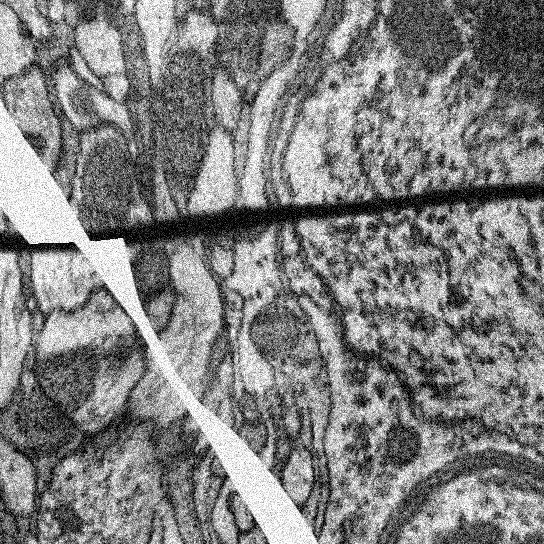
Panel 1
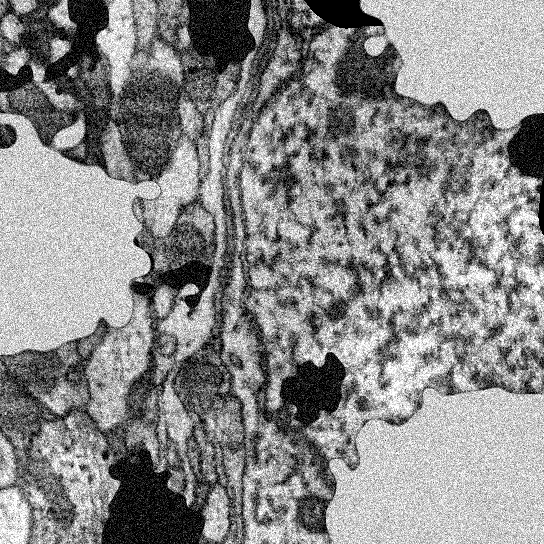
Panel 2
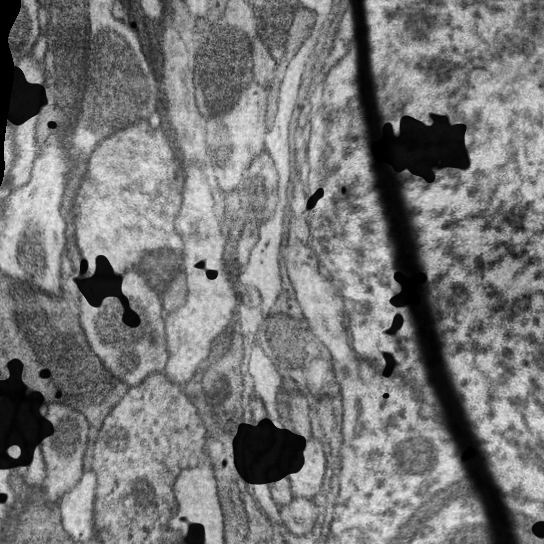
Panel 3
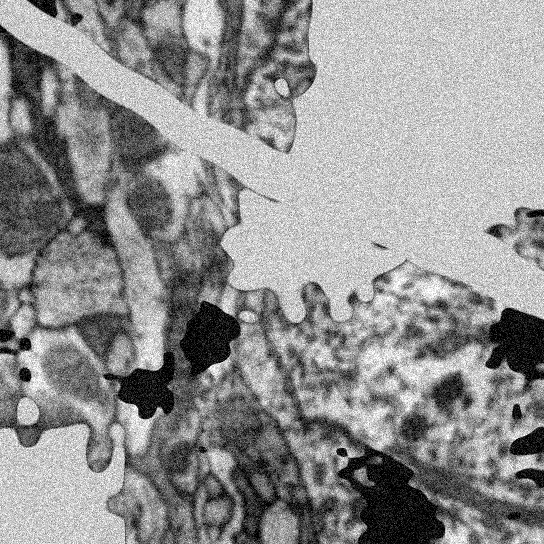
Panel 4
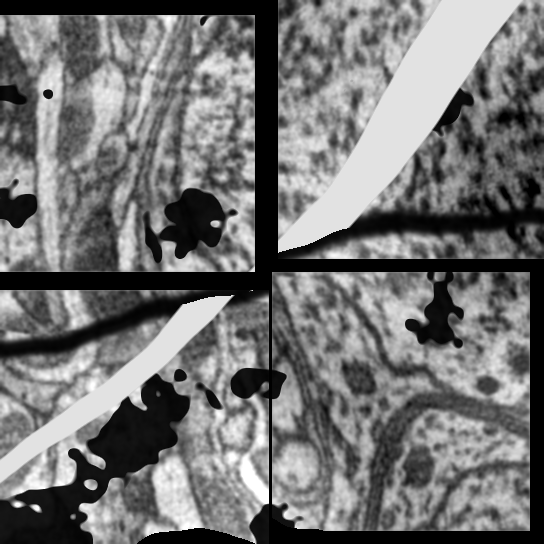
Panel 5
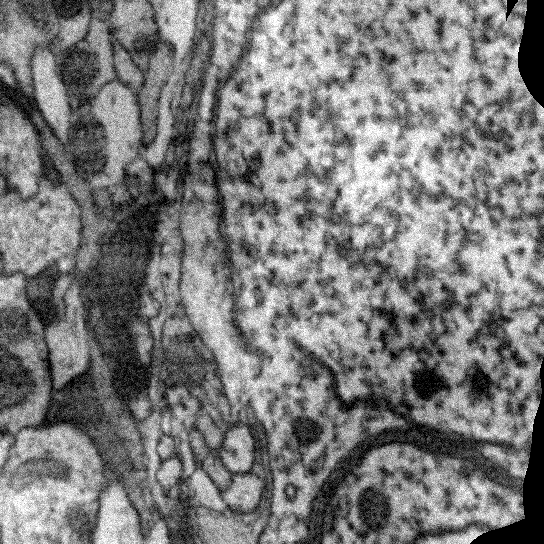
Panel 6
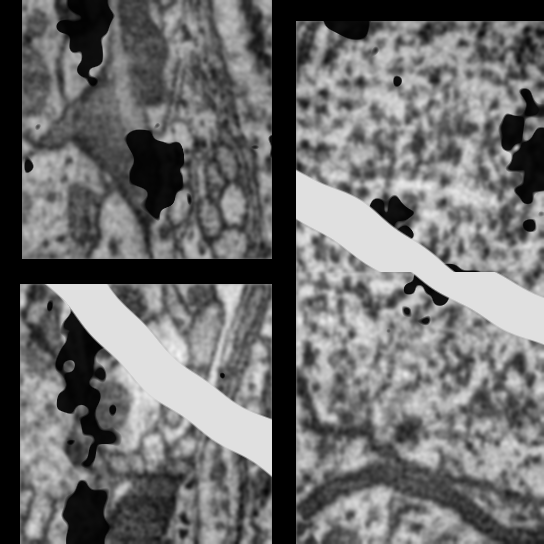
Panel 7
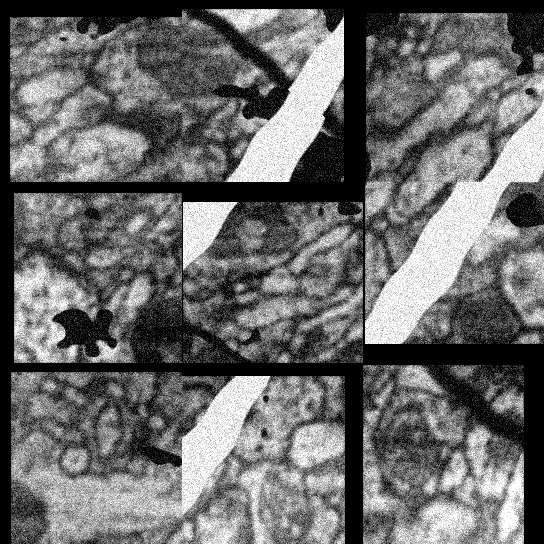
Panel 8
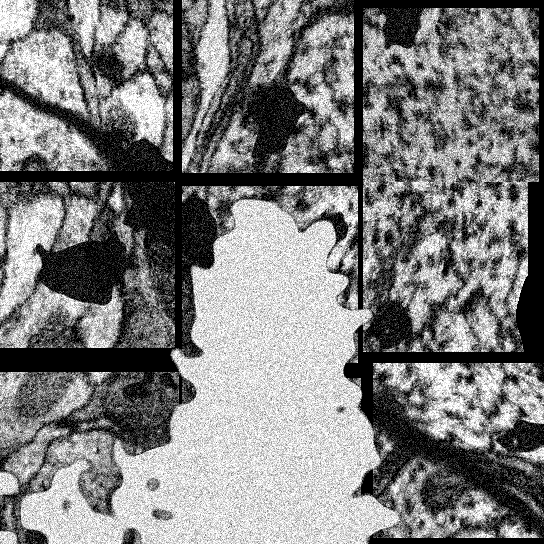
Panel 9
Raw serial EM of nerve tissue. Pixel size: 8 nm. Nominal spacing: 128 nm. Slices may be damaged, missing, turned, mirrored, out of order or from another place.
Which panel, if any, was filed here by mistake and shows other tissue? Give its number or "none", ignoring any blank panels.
8

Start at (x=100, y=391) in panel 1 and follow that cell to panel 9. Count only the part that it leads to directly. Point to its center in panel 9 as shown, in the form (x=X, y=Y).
(x=17, y=392)

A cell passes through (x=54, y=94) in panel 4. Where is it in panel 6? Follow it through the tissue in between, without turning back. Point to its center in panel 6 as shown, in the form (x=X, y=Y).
(x=2, y=73)

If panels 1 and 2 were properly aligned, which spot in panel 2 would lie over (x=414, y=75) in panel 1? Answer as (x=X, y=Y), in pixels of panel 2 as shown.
(x=350, y=116)

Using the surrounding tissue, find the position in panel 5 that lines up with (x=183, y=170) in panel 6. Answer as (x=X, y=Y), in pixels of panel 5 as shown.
(x=149, y=140)

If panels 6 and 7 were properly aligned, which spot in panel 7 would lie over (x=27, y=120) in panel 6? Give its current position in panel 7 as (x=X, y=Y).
(x=54, y=388)

